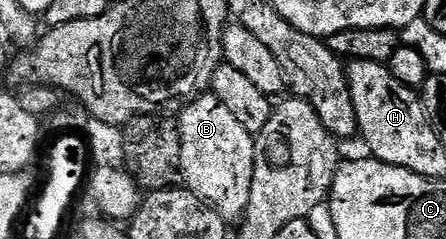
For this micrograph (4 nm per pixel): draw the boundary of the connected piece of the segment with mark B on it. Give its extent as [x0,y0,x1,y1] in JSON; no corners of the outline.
[178,93,256,222]

